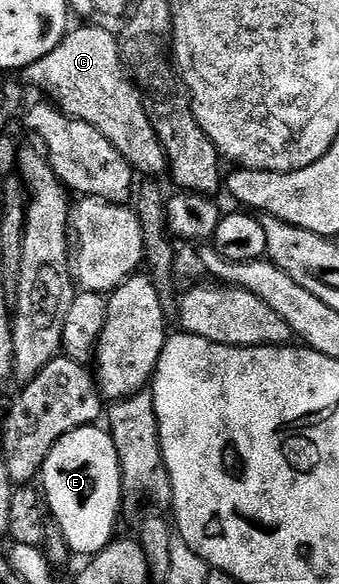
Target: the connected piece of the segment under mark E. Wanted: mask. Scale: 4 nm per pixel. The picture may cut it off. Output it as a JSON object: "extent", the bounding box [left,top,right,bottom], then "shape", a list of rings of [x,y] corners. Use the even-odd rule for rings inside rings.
{"extent":[40,424,123,555],"shape":[[[97,424],[86,425],[82,429],[64,435],[52,447],[52,451],[42,464],[40,474],[41,492],[44,494],[44,504],[52,518],[53,524],[62,533],[71,554],[86,553],[93,555],[99,553],[105,545],[115,540],[114,524],[118,521],[118,508],[123,508],[122,500],[122,472],[118,462],[118,452],[114,440],[109,432]]]}

